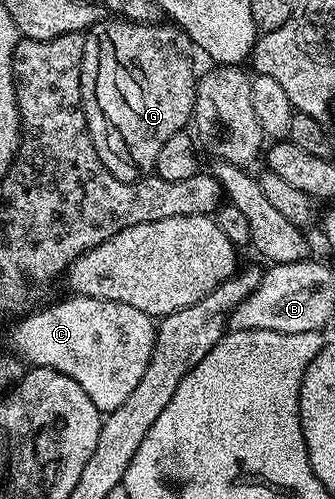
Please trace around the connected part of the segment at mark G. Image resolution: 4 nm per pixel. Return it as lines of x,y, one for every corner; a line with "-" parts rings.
112,16
105,21
95,22
84,34
84,55
82,56
82,64
80,65
80,95
82,96
82,104
84,105
88,134
92,137
92,143
102,160
102,164
106,164
106,168
118,180
136,182
142,177
151,175
156,169
158,152
162,148
162,144
166,144
166,140
170,140
170,136
181,133
187,127
184,126
187,122
189,125
193,121
196,108
196,80
198,70
192,67
191,53
193,54
193,51
190,49
187,34
175,24
129,22
121,17

